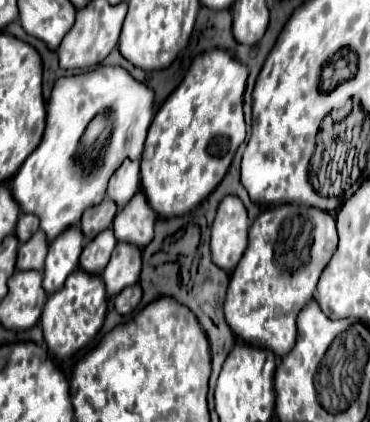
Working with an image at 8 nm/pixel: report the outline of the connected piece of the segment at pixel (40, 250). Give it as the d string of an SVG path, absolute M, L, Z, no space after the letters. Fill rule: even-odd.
M39 230L35 236L31 236L29 242L19 246L19 256L17 256L17 270L43 270L47 256L47 240L45 234Z

